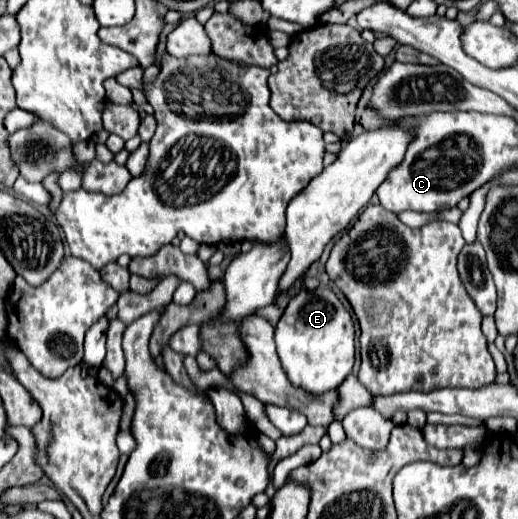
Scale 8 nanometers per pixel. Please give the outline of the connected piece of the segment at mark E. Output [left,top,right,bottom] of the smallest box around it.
[275,287,355,393]

